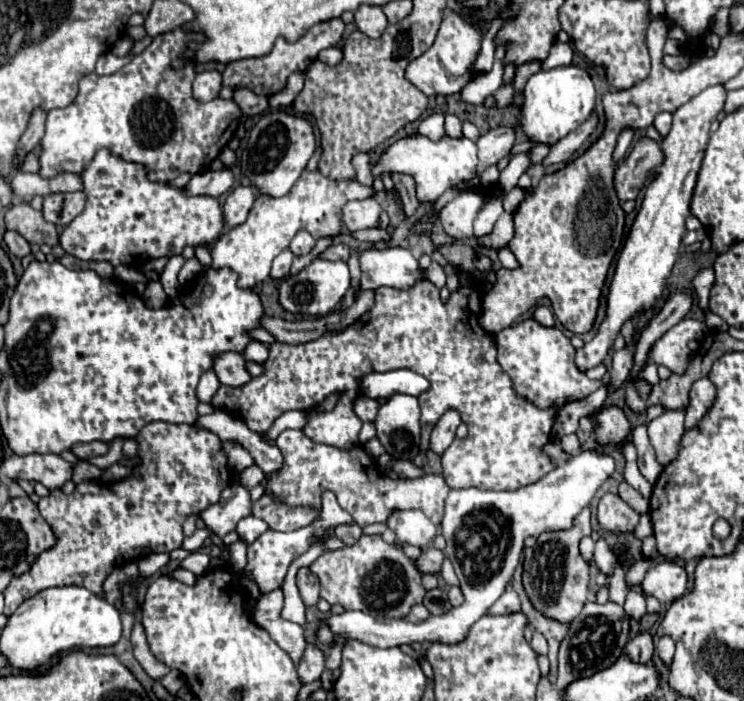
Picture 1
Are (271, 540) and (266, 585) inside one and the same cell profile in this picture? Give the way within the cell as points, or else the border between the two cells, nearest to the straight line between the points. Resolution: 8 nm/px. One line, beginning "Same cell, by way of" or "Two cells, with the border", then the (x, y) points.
Same cell, by way of (270, 560)

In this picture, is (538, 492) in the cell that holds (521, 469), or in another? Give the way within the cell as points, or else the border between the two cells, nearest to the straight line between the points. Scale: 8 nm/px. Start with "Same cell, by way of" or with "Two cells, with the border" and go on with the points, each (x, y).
Two cells, with the border (488, 490), (514, 491), (537, 483), (539, 479), (542, 479), (549, 471), (552, 471), (558, 466), (558, 463), (541, 451), (545, 443), (549, 441)

